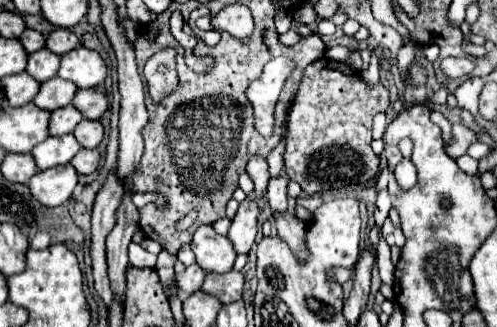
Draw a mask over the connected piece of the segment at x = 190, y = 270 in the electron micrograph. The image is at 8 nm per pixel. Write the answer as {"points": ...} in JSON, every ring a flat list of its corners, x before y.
{"points":[[192,264,182,274,176,276,176,282,178,282,182,294,194,294,202,288,204,278,206,278,206,270,198,268,198,264]]}

